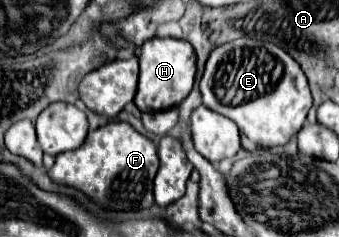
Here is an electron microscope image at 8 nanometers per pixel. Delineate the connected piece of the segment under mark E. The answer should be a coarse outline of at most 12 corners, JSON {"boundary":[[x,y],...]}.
{"boundary":[[251,37],[217,47],[205,107],[247,151],[289,143],[313,105],[301,65]]}

